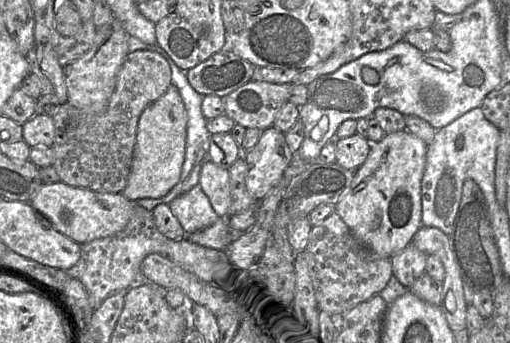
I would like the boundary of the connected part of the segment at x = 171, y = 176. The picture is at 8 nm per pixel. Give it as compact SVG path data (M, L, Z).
M171 84L167 91L141 114L129 178L122 194L130 201L161 198L179 182L186 154L187 113L178 88Z

